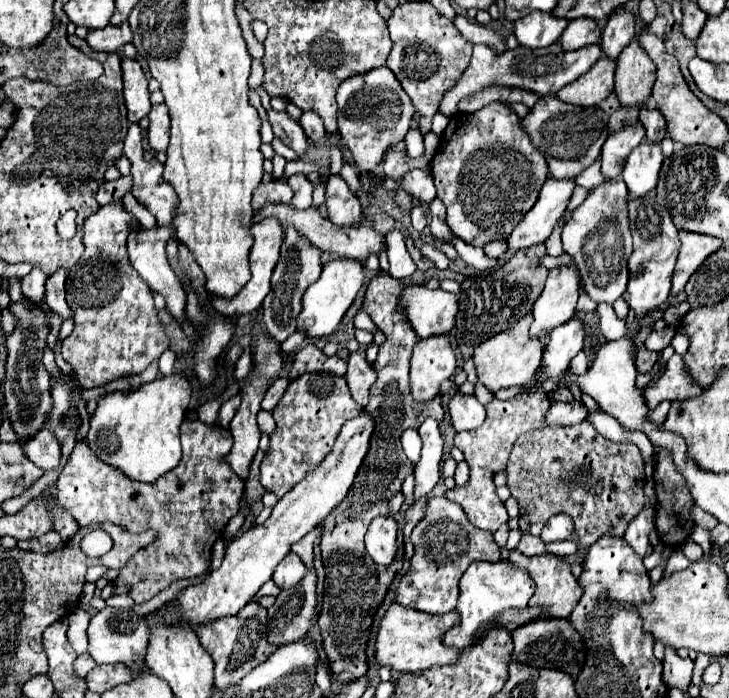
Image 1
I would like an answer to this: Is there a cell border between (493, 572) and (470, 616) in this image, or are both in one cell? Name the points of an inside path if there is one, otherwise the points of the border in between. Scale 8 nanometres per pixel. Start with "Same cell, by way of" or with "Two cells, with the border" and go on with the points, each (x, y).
Same cell, by way of (476, 583), (473, 617)

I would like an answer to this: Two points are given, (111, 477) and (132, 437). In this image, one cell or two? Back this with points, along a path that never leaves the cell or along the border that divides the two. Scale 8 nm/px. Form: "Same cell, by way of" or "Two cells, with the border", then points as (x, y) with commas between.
Two cells, with the border (86, 441), (91, 450), (103, 462), (120, 468), (133, 480), (153, 483), (163, 474), (175, 468), (181, 461), (180, 425), (186, 419)

